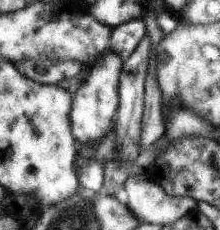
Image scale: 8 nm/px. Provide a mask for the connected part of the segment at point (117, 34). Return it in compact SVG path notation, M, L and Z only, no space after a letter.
M134 19L112 28L110 51L119 55L124 62L135 51L145 33L146 22L144 19Z

